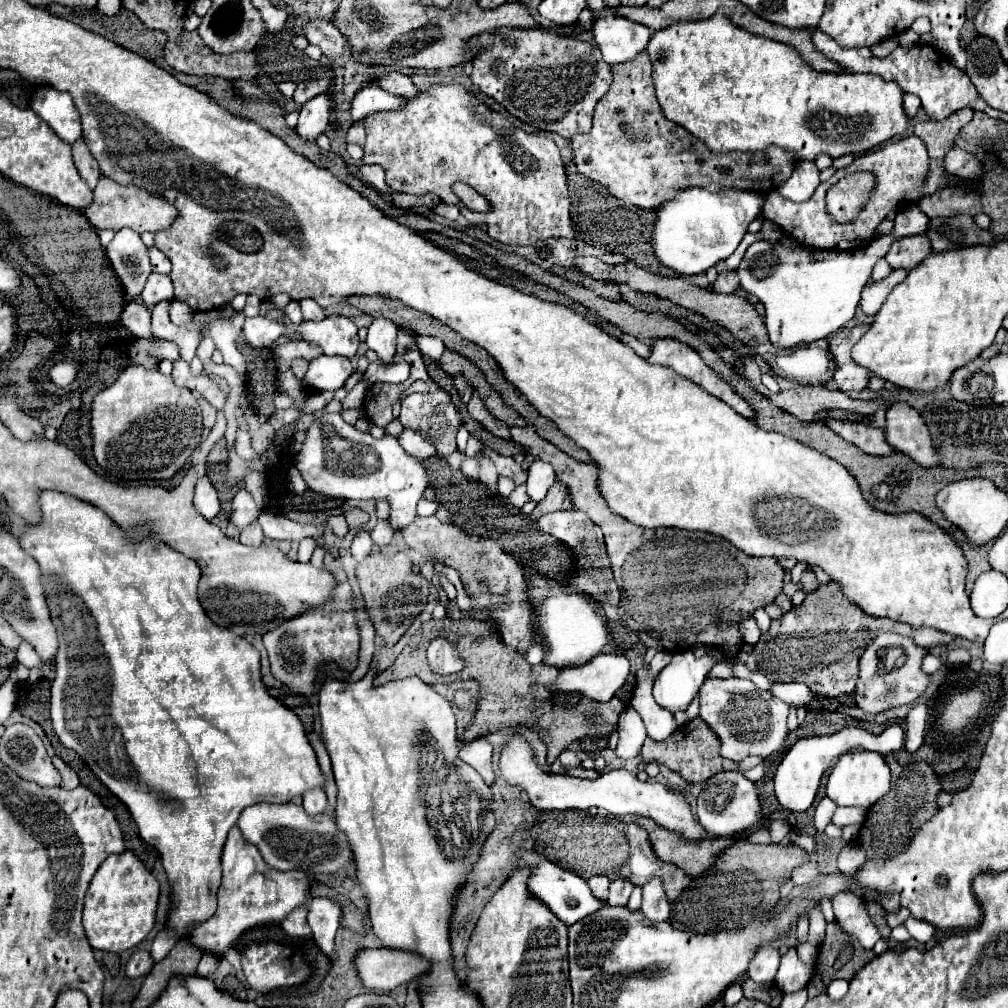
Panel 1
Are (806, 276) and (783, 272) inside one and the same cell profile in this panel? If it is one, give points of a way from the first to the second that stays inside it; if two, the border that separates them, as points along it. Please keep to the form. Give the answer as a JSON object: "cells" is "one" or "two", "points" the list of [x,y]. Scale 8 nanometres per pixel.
{"cells":"one","points":[[795,274]]}

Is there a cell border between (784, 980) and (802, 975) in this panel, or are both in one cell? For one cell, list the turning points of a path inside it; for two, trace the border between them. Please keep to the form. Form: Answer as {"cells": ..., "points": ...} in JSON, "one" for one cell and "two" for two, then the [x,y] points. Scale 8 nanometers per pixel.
{"cells":"one","points":[[786,975]]}

